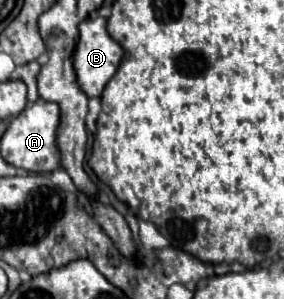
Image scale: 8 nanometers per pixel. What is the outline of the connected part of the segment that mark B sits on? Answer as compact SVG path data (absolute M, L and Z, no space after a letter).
M88 17L86 21L80 23L78 29L80 29L80 41L74 51L74 67L76 67L78 83L88 97L100 97L106 83L116 73L116 69L124 57L124 49L108 35L104 17L92 17L92 19Z

